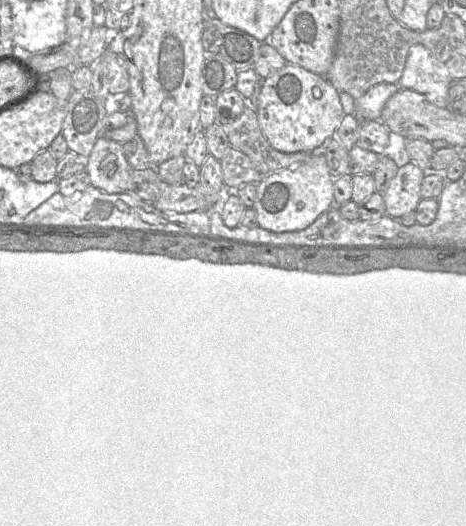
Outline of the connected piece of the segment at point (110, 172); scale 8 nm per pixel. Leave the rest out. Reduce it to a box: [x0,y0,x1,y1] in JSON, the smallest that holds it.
[86,139,132,194]

